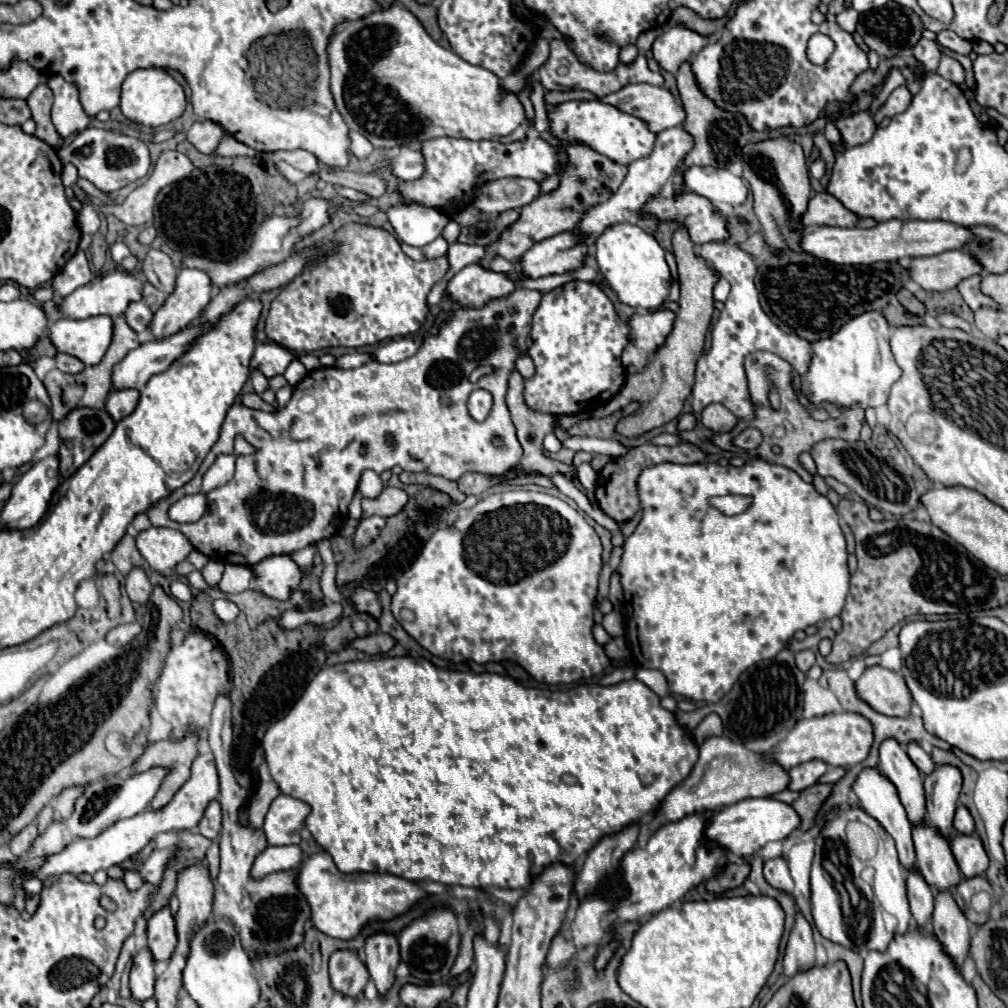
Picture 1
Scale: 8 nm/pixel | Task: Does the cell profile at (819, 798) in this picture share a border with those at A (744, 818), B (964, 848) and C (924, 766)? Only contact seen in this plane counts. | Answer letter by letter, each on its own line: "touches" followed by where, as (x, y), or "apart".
A: touches (798, 814)
B: apart
C: apart

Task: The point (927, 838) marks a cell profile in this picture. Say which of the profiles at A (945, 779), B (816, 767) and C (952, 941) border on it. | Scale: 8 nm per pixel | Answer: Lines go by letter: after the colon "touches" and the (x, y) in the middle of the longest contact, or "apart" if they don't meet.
A: touches (937, 830)
B: apart
C: touches (943, 891)

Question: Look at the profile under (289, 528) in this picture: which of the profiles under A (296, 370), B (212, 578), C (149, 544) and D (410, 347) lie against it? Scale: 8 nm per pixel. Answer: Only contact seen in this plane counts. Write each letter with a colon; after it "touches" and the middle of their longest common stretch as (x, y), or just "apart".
A: touches (302, 379)
B: touches (218, 560)
C: touches (177, 531)
D: touches (402, 359)

